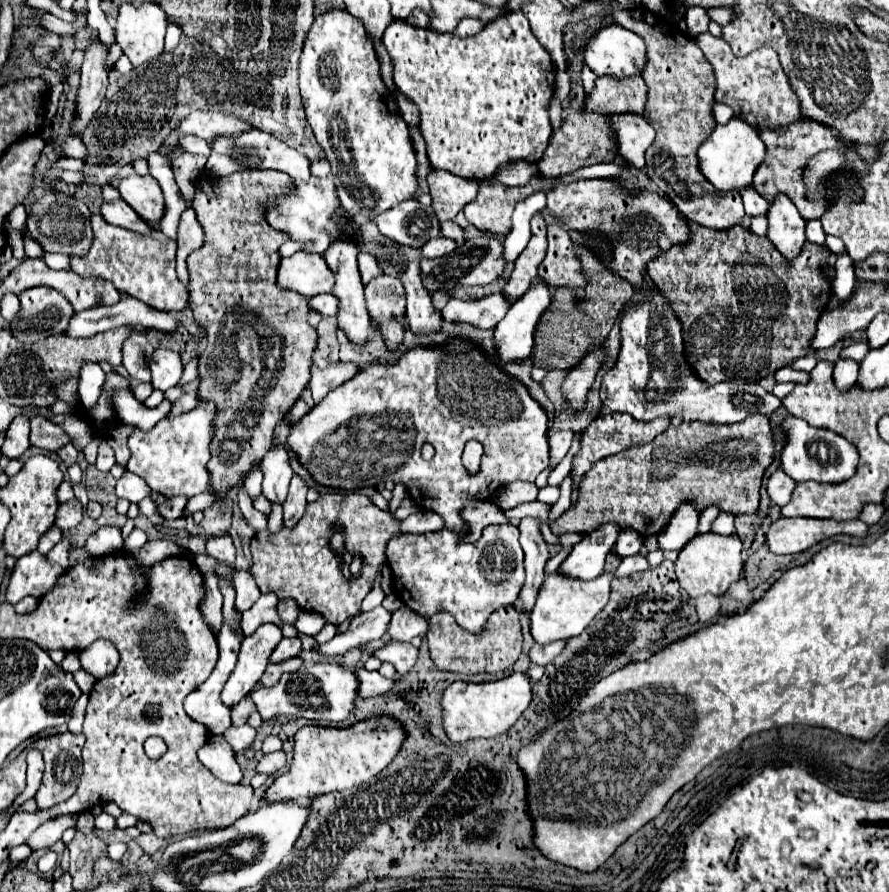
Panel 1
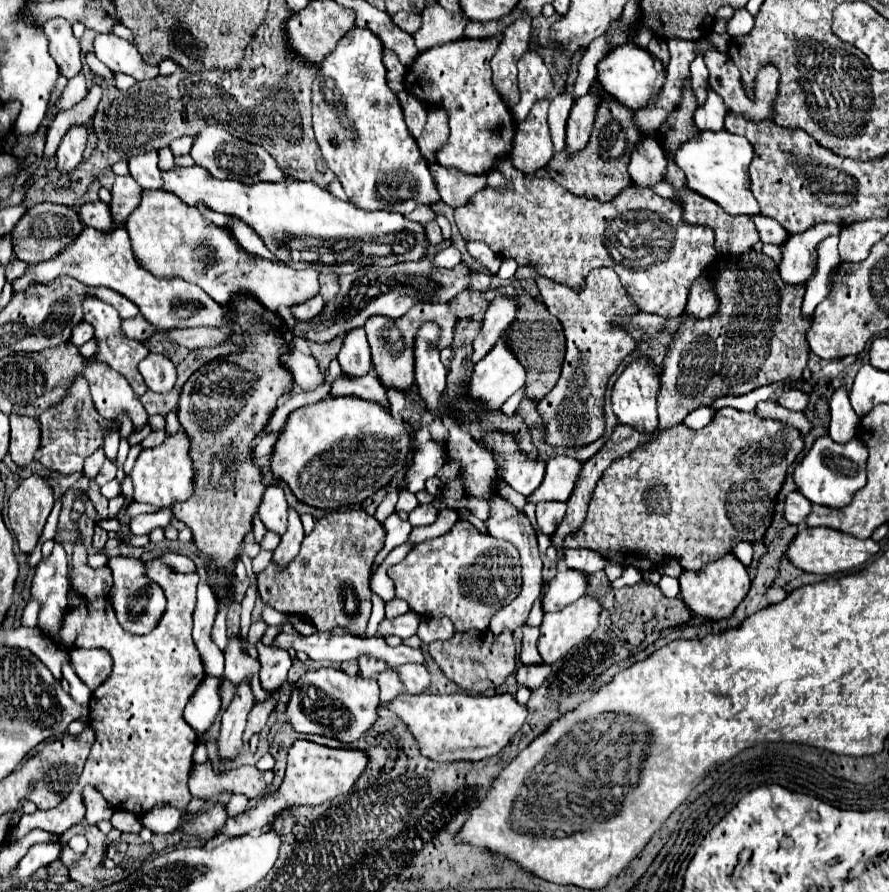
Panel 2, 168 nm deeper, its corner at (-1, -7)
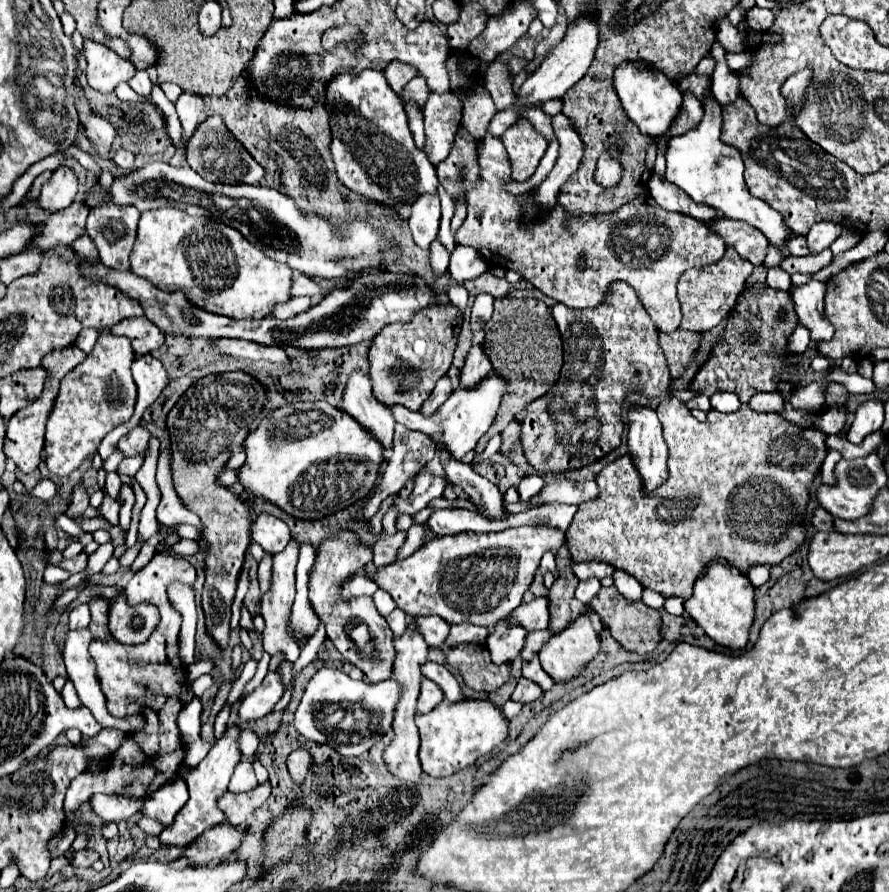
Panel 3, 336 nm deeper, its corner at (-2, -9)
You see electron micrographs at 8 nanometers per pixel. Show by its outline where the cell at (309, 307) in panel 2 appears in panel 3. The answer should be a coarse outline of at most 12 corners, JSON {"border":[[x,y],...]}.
{"border":[[290,298],[270,316],[288,320],[312,306],[310,298]]}

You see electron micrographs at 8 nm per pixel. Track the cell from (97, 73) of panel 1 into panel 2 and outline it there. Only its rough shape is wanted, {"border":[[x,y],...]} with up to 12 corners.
{"border":[[93,120],[71,126],[57,150],[57,170],[81,162]]}

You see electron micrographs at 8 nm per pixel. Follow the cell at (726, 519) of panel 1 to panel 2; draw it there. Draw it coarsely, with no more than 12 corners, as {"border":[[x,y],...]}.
{"border":[[745,540],[733,546],[733,554],[745,566],[753,556],[751,542]]}

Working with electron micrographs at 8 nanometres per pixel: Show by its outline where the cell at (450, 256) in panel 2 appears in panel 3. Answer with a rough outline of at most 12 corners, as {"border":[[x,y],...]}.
{"border":[[456,246],[448,270],[456,282],[482,276],[490,264],[474,248]]}

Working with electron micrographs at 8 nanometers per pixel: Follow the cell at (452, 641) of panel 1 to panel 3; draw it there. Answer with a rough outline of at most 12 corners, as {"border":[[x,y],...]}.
{"border":[[484,644],[446,652],[466,686],[494,692],[508,682],[510,666],[492,664]]}

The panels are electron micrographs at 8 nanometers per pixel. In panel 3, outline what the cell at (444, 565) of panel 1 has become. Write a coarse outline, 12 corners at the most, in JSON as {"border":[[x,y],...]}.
{"border":[[552,526],[434,538],[374,582],[408,616],[494,628]]}

